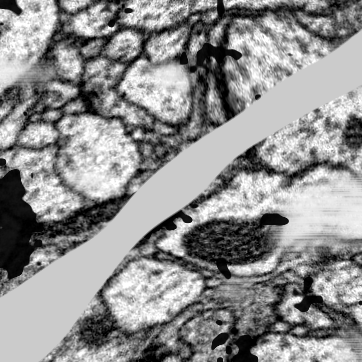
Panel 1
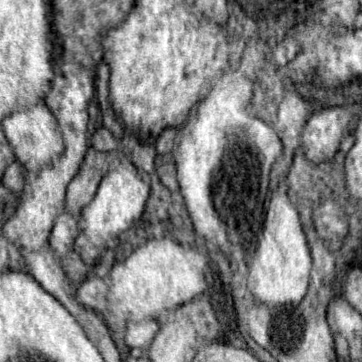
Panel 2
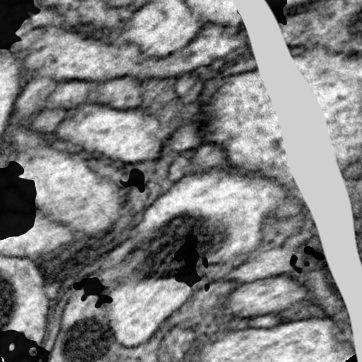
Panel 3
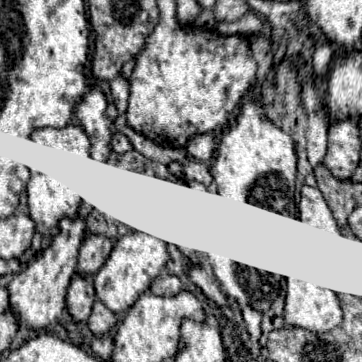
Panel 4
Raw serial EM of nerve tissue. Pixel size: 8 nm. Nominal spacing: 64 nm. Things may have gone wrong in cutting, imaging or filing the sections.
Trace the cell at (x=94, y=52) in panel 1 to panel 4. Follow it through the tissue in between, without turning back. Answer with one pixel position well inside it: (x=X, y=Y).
(x=103, y=320)

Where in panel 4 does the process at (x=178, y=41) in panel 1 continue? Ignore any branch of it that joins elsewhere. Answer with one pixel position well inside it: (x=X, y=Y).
(x=93, y=254)

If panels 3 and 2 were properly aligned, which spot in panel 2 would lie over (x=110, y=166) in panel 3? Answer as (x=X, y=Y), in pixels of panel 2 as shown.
(x=138, y=233)

